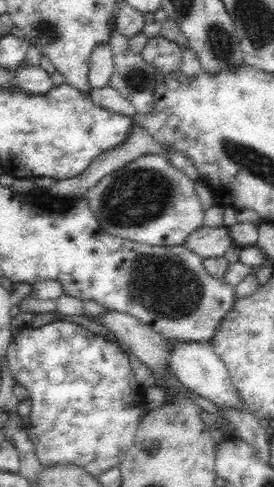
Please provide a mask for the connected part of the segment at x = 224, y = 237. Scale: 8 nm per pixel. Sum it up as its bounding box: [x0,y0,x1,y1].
[184,225,233,259]

